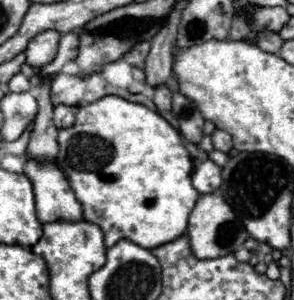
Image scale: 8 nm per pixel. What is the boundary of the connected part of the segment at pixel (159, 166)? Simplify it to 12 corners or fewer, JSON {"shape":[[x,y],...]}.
{"shape":[[122,97],[78,109],[58,167],[104,231],[154,249],[200,193],[180,133]]}

